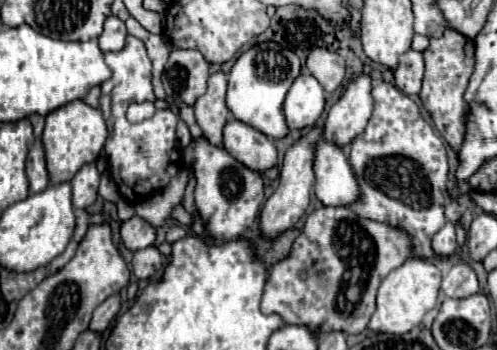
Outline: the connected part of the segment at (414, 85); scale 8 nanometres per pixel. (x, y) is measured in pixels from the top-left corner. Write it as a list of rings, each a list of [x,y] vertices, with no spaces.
[[[409,49],[407,53],[403,53],[403,57],[399,59],[399,65],[393,69],[397,89],[401,89],[407,95],[417,95],[421,89],[423,69],[425,69],[423,55],[419,51]]]

